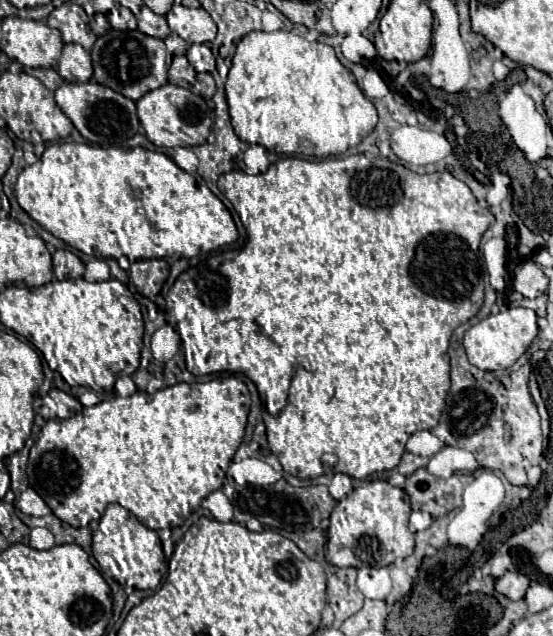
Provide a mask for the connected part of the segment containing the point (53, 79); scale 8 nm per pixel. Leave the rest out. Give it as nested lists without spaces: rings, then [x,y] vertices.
[[[32,69],[32,75],[38,77],[50,91],[56,91],[64,83],[64,79],[54,69]]]

